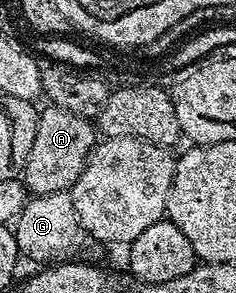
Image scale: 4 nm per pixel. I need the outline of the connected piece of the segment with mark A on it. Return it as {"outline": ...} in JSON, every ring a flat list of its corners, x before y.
{"outline":[[47,104,45,108,38,114,36,139,32,139,32,152,28,154,28,163,20,178,36,197,69,191,76,179,80,179,96,144,96,125,91,118,64,111,52,104]]}

